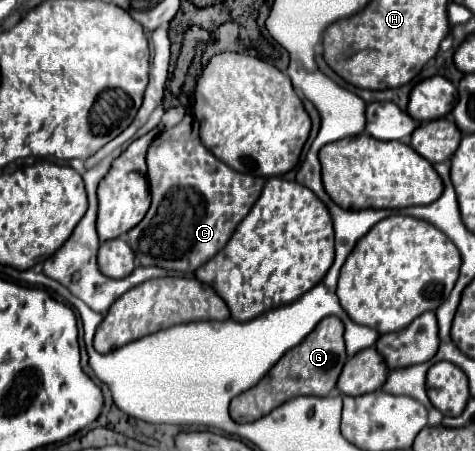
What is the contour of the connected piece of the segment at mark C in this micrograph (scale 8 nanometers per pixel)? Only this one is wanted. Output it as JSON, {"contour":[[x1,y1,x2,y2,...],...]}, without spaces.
{"contour":[[185,114,179,124,165,128,151,142,147,150,147,180,151,188,151,208,145,218,127,232,129,246,139,264,179,272,195,272,223,250,237,224,257,202,265,184,261,176,239,174,215,158,201,144,197,120,191,114]]}

